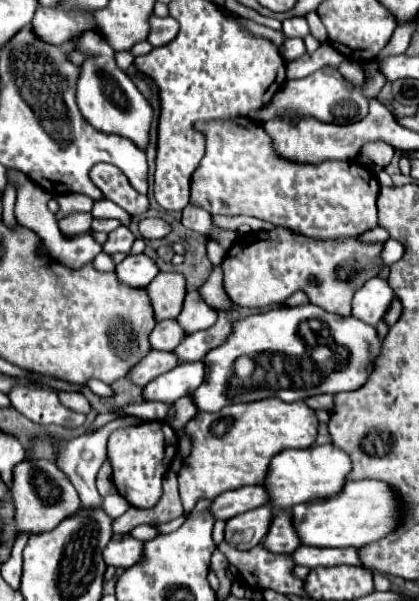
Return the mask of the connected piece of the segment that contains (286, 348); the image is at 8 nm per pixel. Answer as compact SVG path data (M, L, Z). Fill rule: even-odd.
M303 303L297 307L285 307L285 309L271 309L265 313L257 313L245 319L239 319L233 323L233 333L229 335L229 339L209 351L205 355L205 365L207 365L207 375L205 381L195 389L195 393L191 395L195 407L199 411L221 411L225 405L231 403L239 403L239 401L257 401L257 399L267 399L267 397L279 397L287 403L299 401L299 399L307 399L313 395L321 395L321 393L345 393L345 391L355 391L359 387L363 387L363 383L367 383L373 365L375 365L375 355L373 351L381 351L381 339L377 335L377 329L355 319L355 317L341 317L335 313L327 313L321 307L313 305L313 303ZM261 353L271 353L277 355L279 353L279 365L275 371L275 393L273 387L267 381L267 375L263 379L263 387L253 387L253 389L235 389L235 361L237 357L249 357L255 359Z

